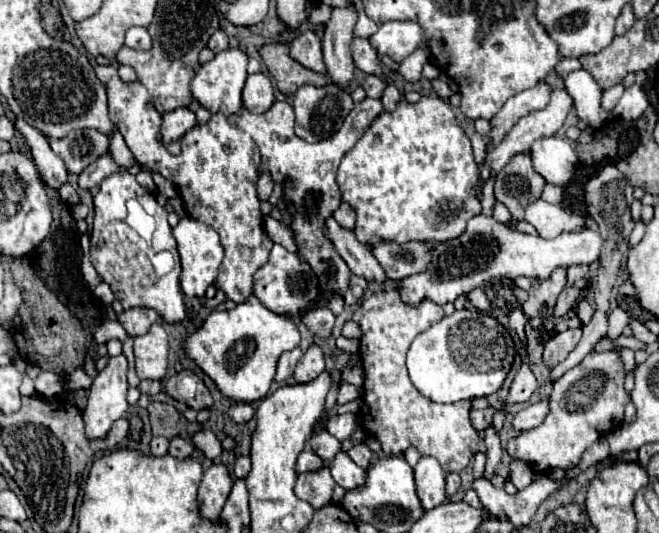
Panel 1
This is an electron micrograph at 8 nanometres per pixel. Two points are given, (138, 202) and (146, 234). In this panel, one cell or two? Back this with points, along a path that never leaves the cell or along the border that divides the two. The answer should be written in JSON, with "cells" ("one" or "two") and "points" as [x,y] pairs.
{"cells":"one","points":[[141,218]]}

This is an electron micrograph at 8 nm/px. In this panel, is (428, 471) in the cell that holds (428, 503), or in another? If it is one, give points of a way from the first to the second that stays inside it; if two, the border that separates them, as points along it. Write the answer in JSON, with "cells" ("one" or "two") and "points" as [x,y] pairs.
{"cells":"one","points":[[427,501]]}

